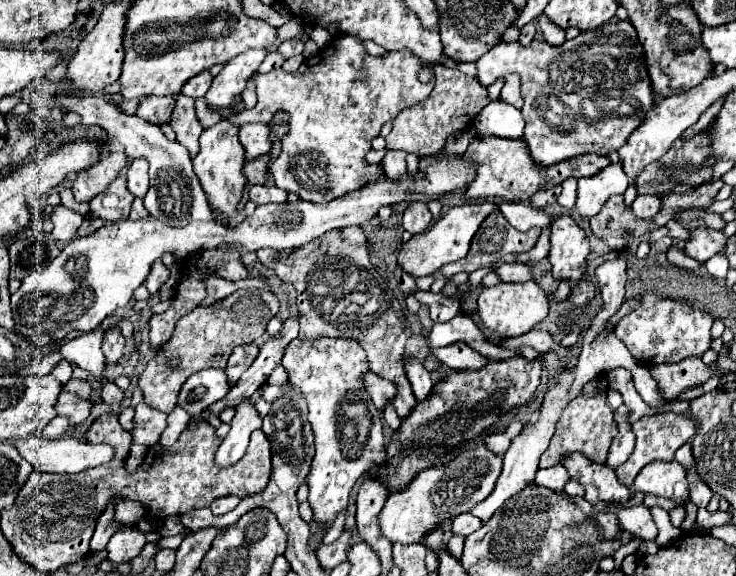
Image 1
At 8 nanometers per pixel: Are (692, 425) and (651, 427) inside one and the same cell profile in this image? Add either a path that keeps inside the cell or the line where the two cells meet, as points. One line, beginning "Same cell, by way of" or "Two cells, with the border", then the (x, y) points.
Same cell, by way of (671, 423)

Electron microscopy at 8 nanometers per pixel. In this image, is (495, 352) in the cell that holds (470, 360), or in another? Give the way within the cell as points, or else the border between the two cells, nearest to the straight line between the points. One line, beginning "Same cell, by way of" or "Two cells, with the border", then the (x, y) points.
Two cells, with the border (430, 329), (429, 337), (432, 345), (444, 347), (454, 344), (454, 342), (466, 342), (468, 346), (480, 352), (482, 356), (489, 358), (489, 361)

